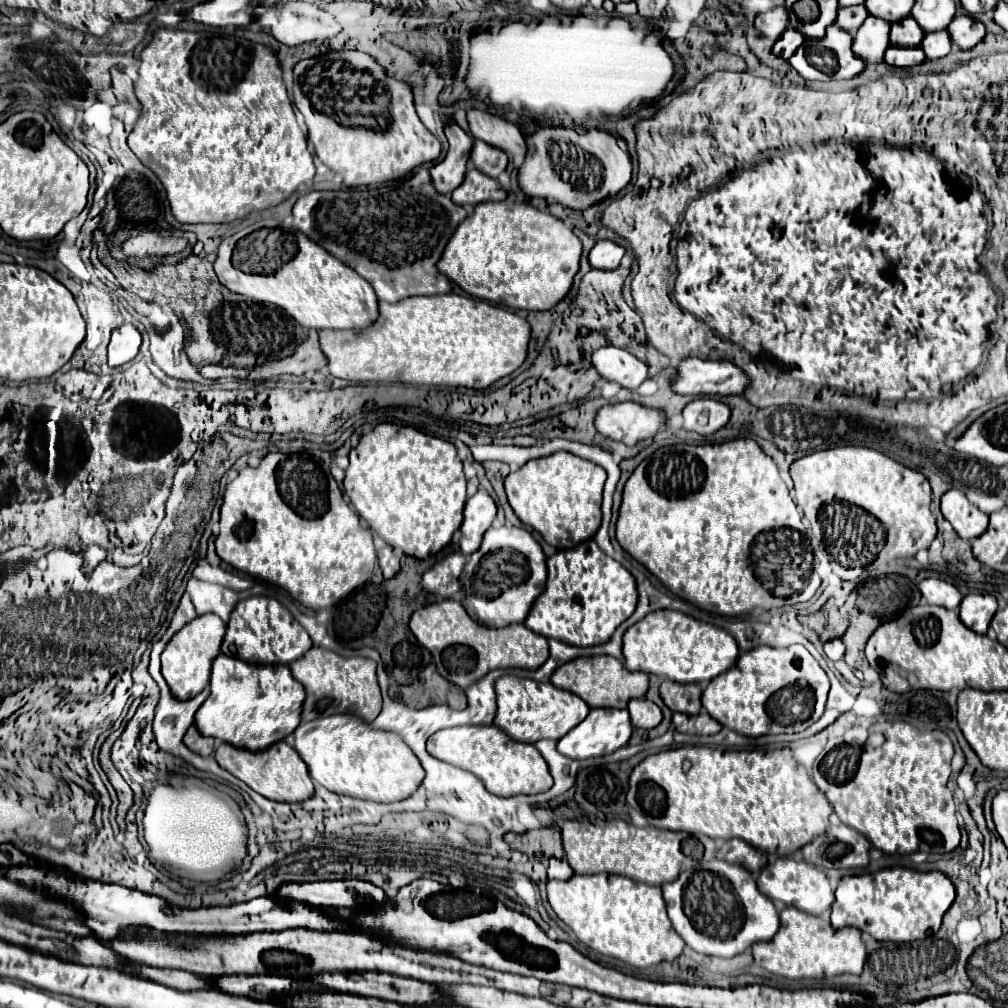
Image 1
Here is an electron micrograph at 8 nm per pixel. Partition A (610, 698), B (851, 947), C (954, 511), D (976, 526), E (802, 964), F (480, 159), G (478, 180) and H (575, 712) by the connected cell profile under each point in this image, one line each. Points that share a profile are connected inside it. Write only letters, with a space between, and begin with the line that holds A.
A
B E
C D
F
G
H

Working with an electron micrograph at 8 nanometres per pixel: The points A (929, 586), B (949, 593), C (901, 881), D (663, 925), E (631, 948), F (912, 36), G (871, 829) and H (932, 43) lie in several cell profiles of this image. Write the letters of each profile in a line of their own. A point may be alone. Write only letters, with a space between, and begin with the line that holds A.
A B
C
D E
F
G
H

